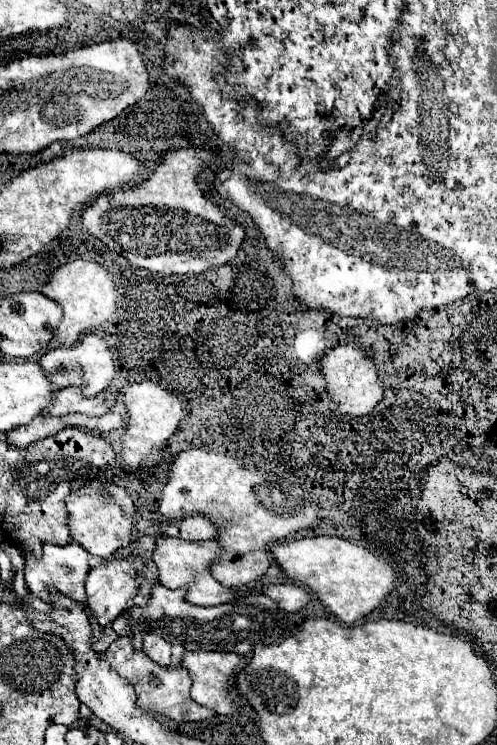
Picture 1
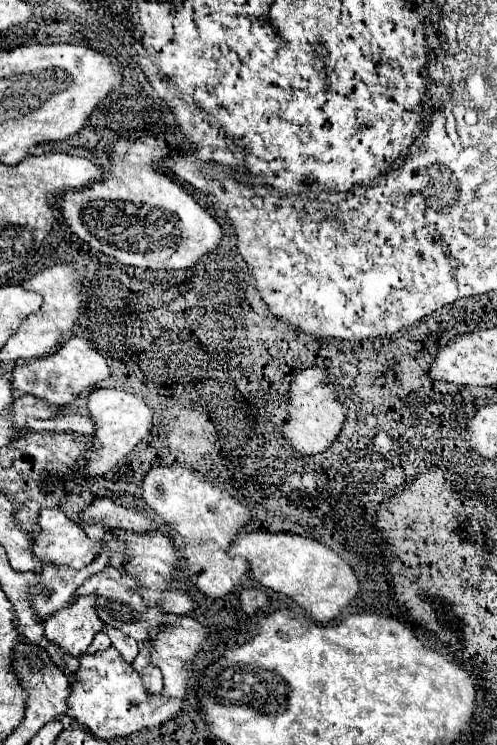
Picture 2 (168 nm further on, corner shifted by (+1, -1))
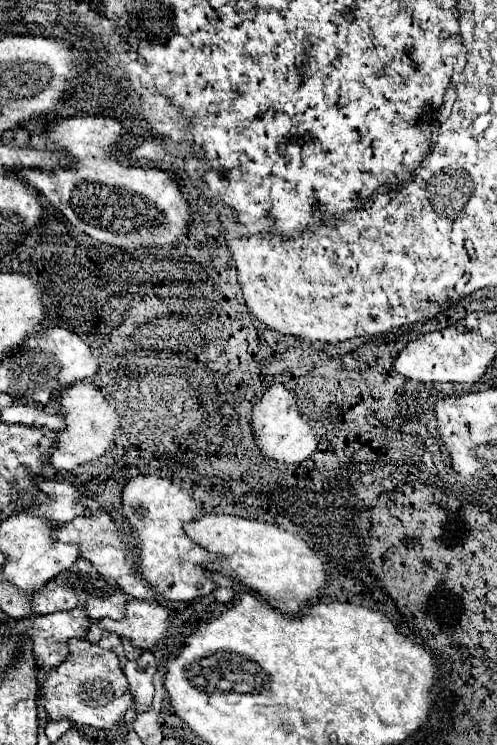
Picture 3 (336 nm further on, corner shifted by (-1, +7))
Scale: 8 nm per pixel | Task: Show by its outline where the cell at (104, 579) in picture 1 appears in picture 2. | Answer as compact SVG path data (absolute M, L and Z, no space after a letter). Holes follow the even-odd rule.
M98 595L74 597L68 605L48 617L44 635L70 655L86 653L94 635L104 629L102 619L98 619L98 613L94 611L94 599L98 599Z

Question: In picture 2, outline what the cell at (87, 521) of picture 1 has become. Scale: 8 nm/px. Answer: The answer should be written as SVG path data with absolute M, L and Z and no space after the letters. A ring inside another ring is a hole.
M52 507L52 509L42 509L38 515L38 525L42 527L42 531L38 535L34 535L34 553L44 561L50 563L54 567L58 565L70 565L74 569L82 569L86 565L90 565L98 553L104 547L104 541L92 541L88 539L86 531L80 527L80 523L76 523L72 517L66 515L66 511L62 507Z

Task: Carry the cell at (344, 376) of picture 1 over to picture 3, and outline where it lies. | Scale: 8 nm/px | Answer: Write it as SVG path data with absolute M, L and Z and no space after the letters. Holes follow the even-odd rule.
M272 385L264 395L252 407L252 415L250 415L254 441L260 449L260 453L266 459L274 459L280 463L300 463L300 461L310 459L310 455L316 451L318 437L306 423L304 415L298 413L298 403L296 403L296 397L292 395L292 391L288 391L282 385Z

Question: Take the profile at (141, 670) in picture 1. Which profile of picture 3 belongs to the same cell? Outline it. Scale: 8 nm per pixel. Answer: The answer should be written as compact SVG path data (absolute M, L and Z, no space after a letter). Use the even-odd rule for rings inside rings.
M84 639L68 641L68 659L54 667L38 687L38 701L42 703L42 699L48 721L68 719L74 725L90 725L96 729L114 727L134 705L118 655L104 651L98 645L90 645Z

